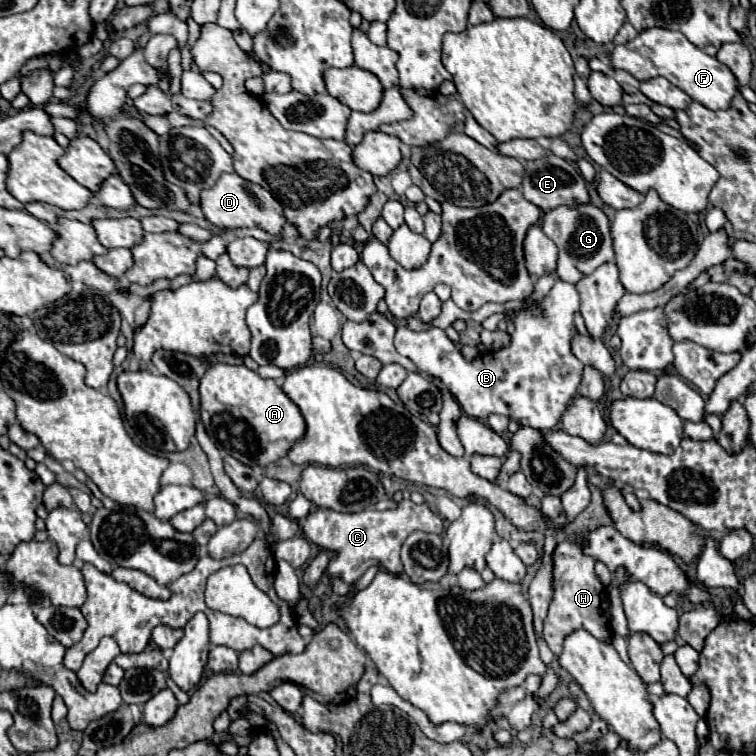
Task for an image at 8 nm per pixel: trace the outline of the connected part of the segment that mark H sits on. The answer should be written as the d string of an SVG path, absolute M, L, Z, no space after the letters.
M561 541L553 553L553 601L549 605L549 615L543 625L543 637L549 643L551 651L559 655L563 651L563 641L577 629L585 629L595 635L599 641L611 641L611 613L609 613L609 597L605 593L605 585L599 581L595 573L595 559L585 555L581 547L571 547L571 543Z

